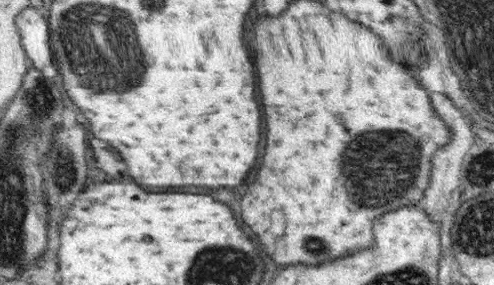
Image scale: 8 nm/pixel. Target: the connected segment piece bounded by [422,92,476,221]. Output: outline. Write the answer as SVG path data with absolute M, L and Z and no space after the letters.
M432 92L432 108L436 108L436 113L442 117L444 124L447 124L449 130L449 141L443 144L440 152L436 152L436 160L432 160L432 180L426 190L426 198L422 206L426 206L436 221L440 220L442 210L451 202L451 194L454 189L458 189L461 184L460 175L464 156L468 154L470 146L476 141L476 136L471 131L471 125L465 119L465 116L452 104L448 96L439 92Z

